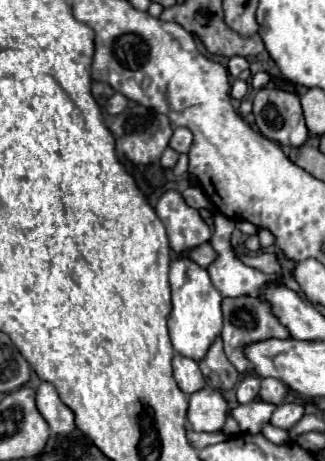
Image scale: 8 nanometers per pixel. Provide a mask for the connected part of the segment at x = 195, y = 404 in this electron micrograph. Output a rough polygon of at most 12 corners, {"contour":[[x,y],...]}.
{"contour":[[204,387],[188,397],[192,431],[220,431],[228,403]]}

